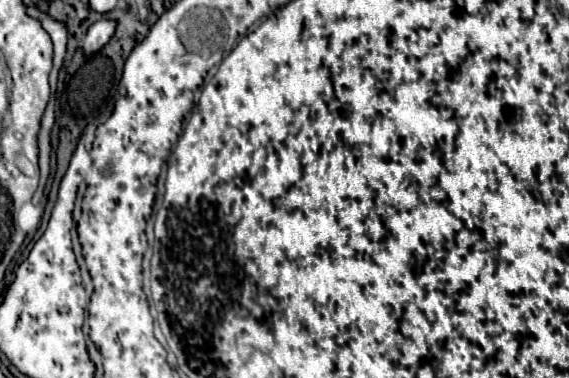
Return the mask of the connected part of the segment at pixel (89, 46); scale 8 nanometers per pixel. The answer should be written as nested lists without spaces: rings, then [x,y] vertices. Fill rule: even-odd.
[[[97,20],[83,42],[83,50],[85,52],[99,52],[115,34],[117,30],[117,20]]]

